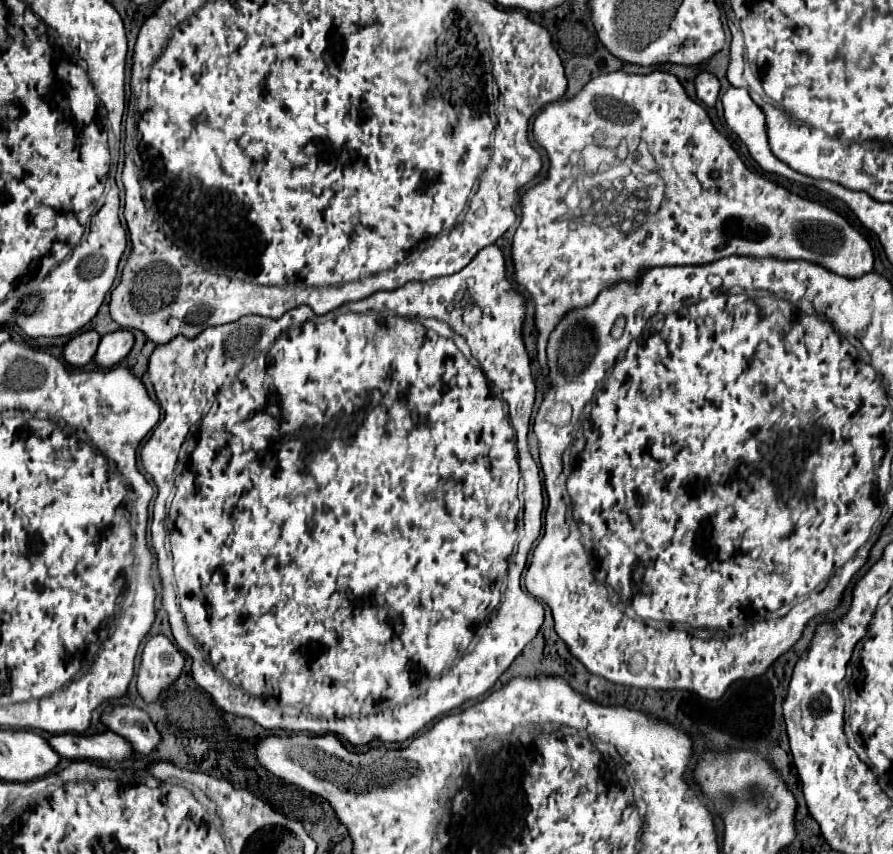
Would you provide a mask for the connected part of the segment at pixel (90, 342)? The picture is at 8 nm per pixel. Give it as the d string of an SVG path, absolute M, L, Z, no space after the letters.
M97 331L77 333L65 345L65 361L71 363L71 365L75 365L75 367L87 365L95 357L95 351L99 347L99 341L101 341L101 335Z

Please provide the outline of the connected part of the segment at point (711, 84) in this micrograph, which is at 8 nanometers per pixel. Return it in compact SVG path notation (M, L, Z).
M699 73L697 79L695 79L695 87L697 87L697 97L707 105L707 107L713 107L717 97L719 97L719 81L713 73Z

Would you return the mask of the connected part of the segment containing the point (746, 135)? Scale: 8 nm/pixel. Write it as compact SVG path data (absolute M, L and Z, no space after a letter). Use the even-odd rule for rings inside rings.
M729 87L727 93L721 97L721 101L723 101L723 117L725 117L727 127L729 127L729 129L731 129L731 131L747 145L751 157L753 157L765 171L783 175L783 177L787 177L787 179L791 179L791 181L799 181L799 183L815 181L815 179L811 179L811 177L807 177L807 175L801 175L799 171L793 171L787 163L783 163L781 159L777 159L777 157L771 153L771 149L769 149L769 145L767 145L767 125L765 125L765 115L763 115L763 111L759 109L759 105L749 97L749 91L747 91L747 89Z

